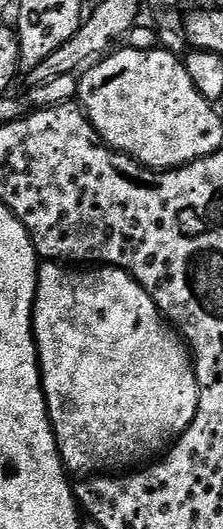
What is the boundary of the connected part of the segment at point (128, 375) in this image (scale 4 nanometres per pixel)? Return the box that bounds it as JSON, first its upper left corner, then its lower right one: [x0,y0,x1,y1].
[33,260,201,474]

